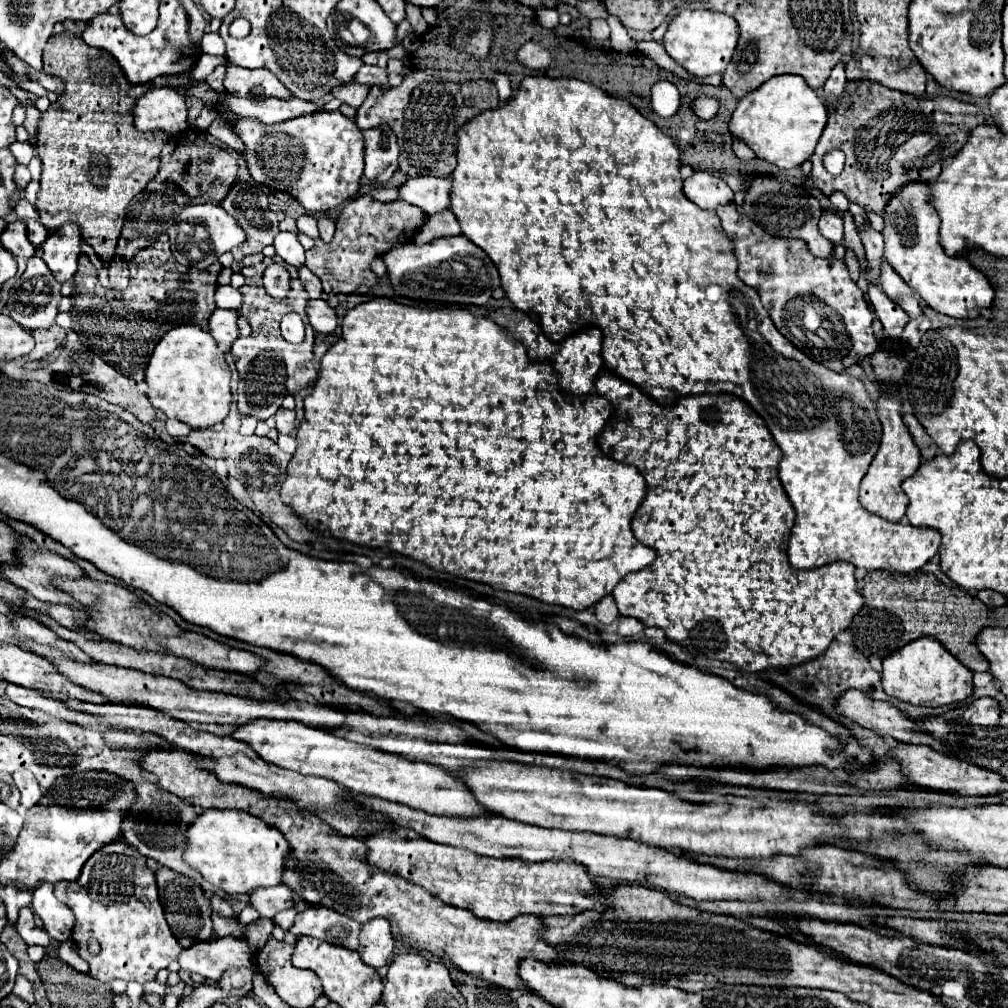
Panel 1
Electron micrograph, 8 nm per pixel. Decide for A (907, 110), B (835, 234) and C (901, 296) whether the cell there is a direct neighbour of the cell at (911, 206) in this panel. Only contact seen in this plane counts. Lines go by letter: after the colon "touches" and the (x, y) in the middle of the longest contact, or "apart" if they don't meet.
A: touches (901, 190)
B: apart
C: touches (904, 281)

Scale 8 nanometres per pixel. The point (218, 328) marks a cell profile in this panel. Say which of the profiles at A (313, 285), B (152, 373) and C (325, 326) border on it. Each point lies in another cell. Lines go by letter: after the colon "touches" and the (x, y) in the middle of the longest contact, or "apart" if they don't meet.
A: apart
B: touches (215, 340)
C: apart

